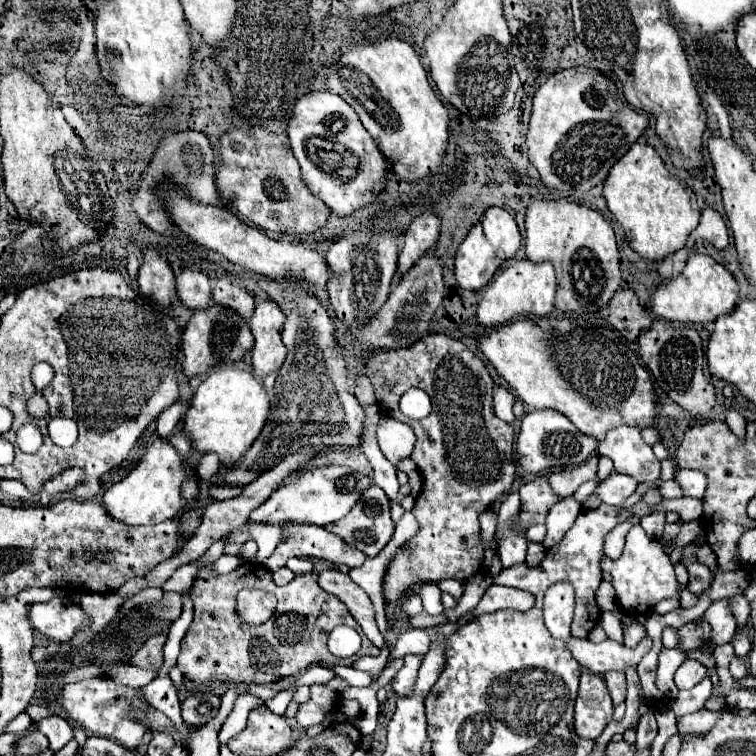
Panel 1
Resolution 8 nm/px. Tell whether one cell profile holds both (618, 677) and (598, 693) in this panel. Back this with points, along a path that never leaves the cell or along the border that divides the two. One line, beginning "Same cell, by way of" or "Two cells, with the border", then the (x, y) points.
Two cells, with the border (602, 676), (604, 682), (606, 683), (606, 688), (608, 688), (608, 692), (612, 697), (612, 702), (615, 707)

